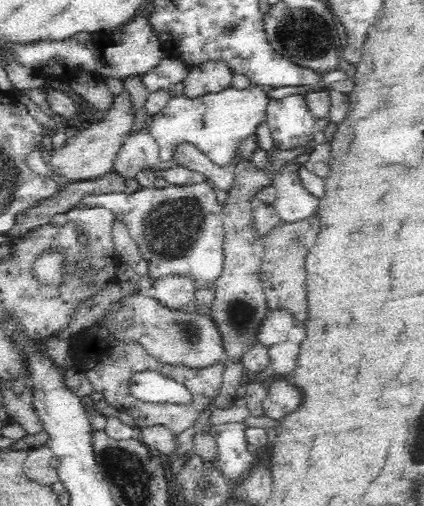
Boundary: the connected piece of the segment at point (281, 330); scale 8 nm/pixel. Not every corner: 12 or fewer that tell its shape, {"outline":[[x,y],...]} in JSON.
{"outline":[[269,310],[255,342],[271,347],[288,340],[293,316]]}

